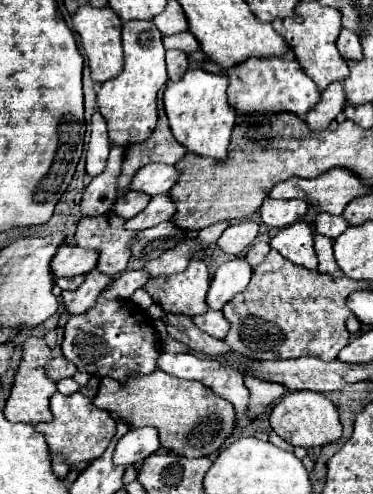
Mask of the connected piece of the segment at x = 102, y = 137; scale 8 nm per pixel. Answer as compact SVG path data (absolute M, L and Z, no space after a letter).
M100 112L92 116L92 130L90 130L90 142L88 142L88 152L86 152L86 174L88 176L98 176L106 168L108 152L110 152L110 140L108 140L108 130L106 122Z

